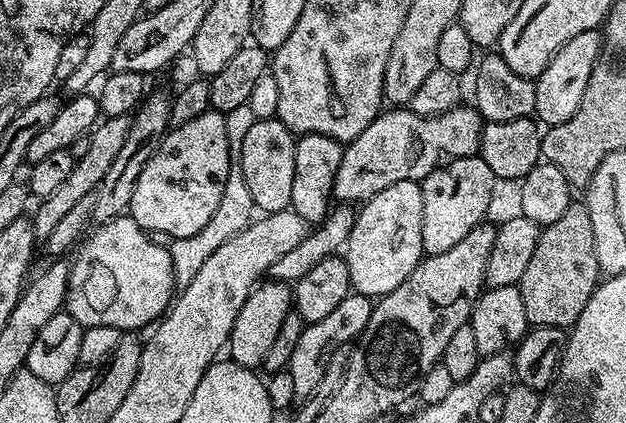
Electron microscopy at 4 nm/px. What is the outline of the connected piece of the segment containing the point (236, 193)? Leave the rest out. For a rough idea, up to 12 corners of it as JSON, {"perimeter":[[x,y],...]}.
{"perimeter":[[249,103],[224,112],[229,172],[223,197],[199,233],[168,244],[173,282],[184,285],[203,261],[255,215],[243,181]]}

